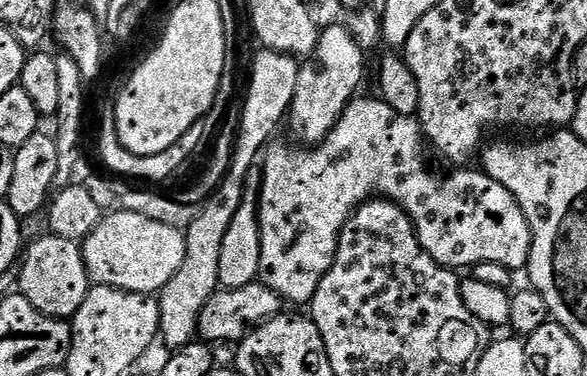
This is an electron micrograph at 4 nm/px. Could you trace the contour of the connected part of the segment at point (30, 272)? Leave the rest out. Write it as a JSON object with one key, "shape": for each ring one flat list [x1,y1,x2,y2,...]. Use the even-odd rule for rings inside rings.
{"shape":[[52,233,42,234,30,243,33,244,30,247,28,244,24,248,23,258,19,263,17,275,19,294,27,297,27,301,31,301,35,309,39,309,39,313,47,313,56,319,72,320,79,305,83,305,91,286,83,261,81,243]]}

